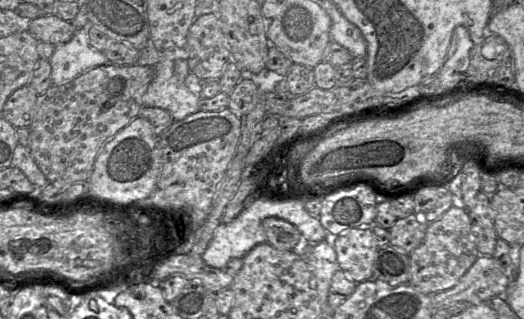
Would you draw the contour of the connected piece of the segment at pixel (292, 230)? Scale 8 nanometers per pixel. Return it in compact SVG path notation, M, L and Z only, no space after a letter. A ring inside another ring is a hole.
M267 217L262 221L262 227L267 236L267 243L279 250L293 251L305 255L312 243L305 243L299 230L290 222L277 218Z

